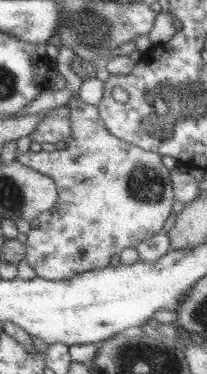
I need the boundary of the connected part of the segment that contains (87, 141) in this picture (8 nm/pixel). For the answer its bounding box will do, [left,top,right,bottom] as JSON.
[16,92,175,281]

